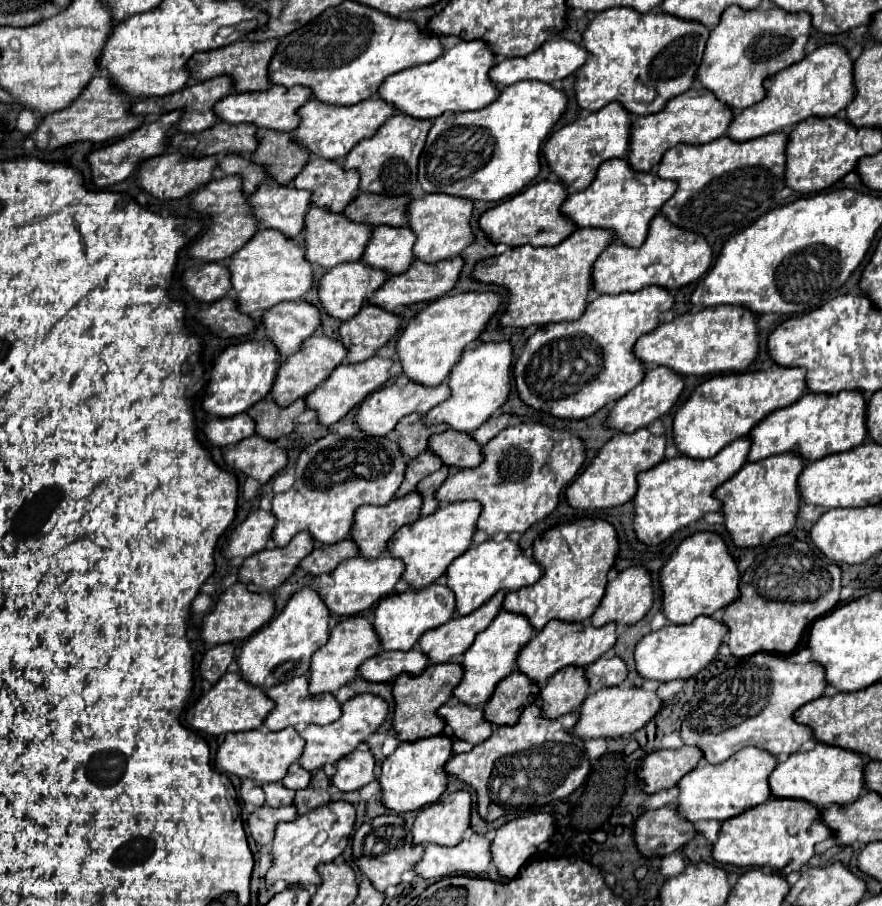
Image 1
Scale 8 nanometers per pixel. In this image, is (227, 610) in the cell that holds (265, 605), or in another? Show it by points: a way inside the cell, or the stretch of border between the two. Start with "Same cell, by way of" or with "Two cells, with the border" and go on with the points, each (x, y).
Same cell, by way of (227, 611)

